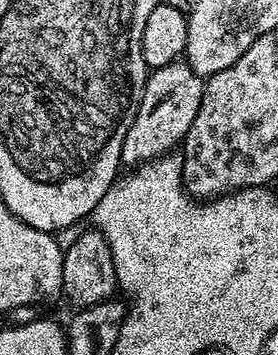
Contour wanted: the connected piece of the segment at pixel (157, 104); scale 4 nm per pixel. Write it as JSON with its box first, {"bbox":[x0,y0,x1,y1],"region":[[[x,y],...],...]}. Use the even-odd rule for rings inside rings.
{"bbox":[121,60,205,168],"region":[[[176,60],[150,69],[135,109],[131,114],[121,149],[121,160],[126,167],[133,168],[143,162],[168,155],[173,145],[184,143],[185,134],[195,120],[201,97],[205,91],[202,75],[196,74],[188,61]]]}

